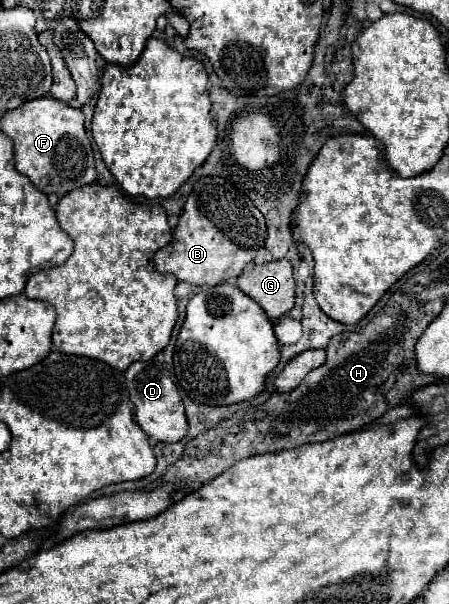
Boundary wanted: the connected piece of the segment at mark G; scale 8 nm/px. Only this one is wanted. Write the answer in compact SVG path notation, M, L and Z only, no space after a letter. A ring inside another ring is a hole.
M288 259L254 265L236 283L264 309L270 321L280 319L294 307L294 279Z

